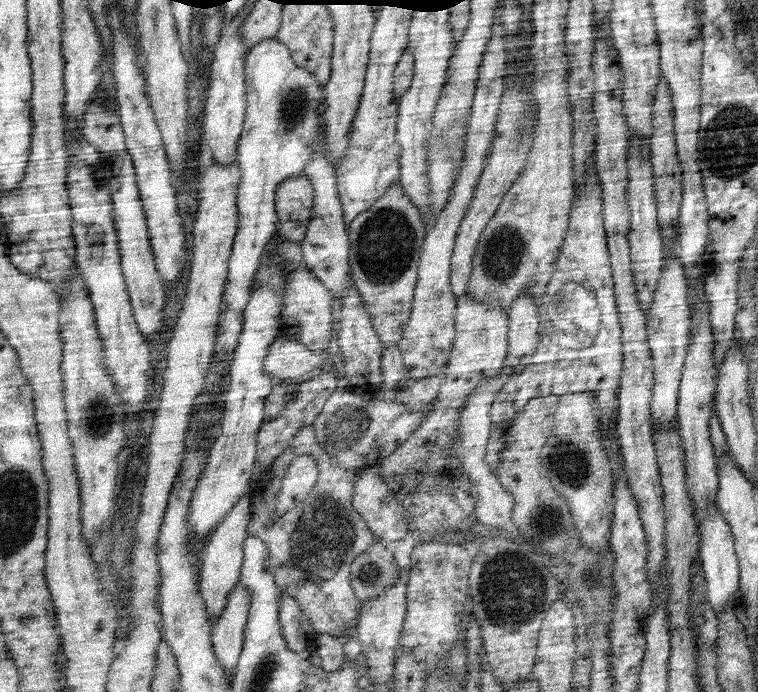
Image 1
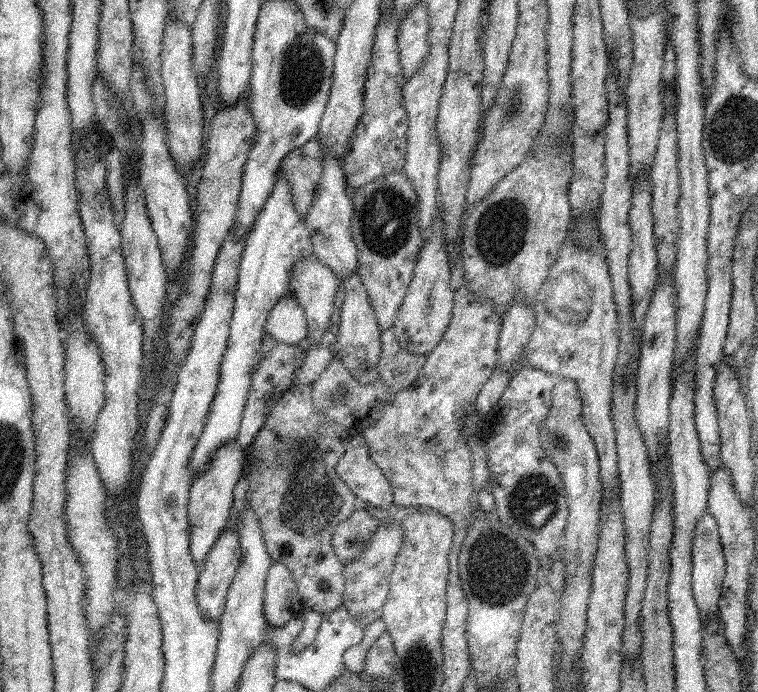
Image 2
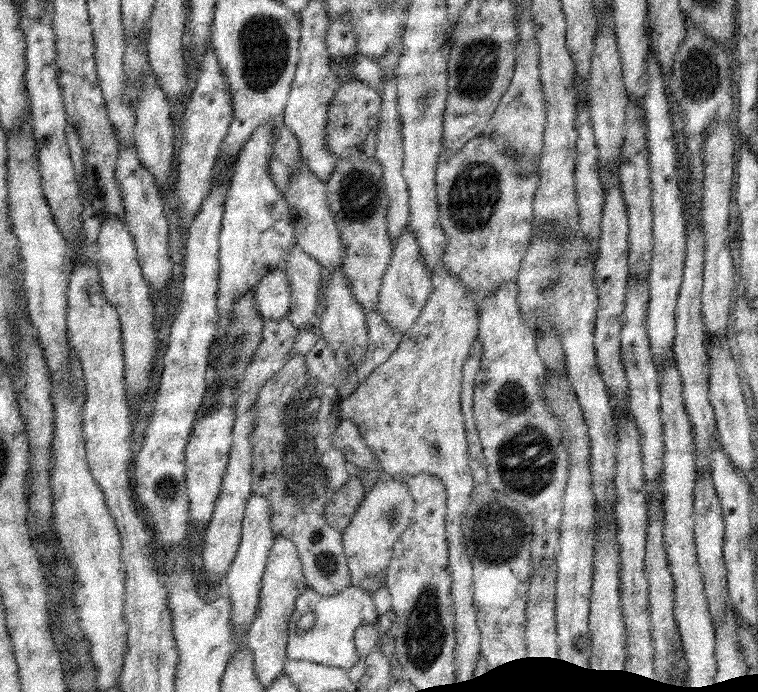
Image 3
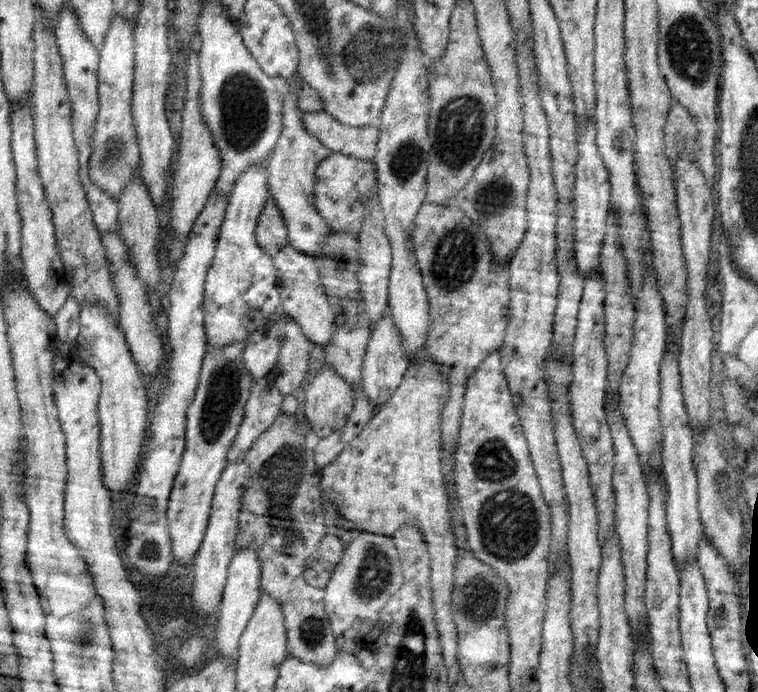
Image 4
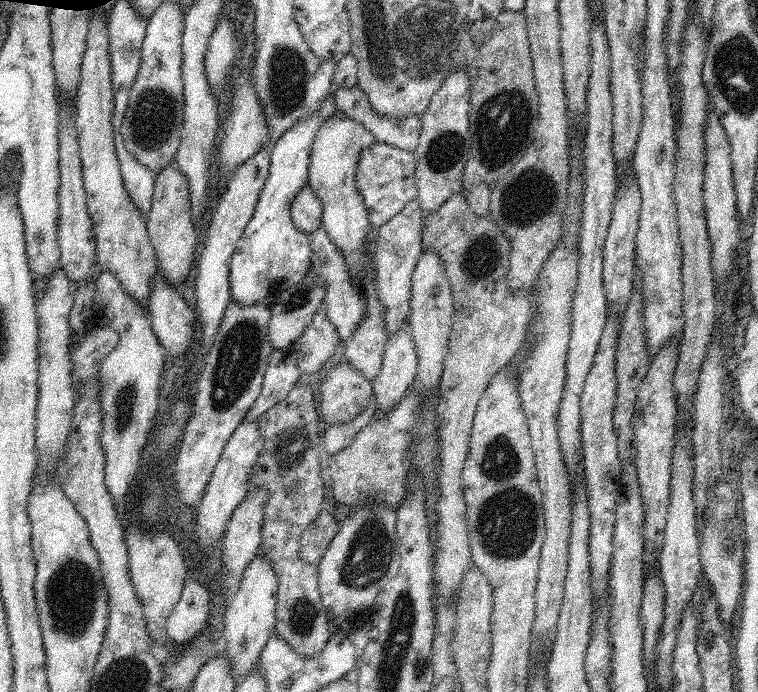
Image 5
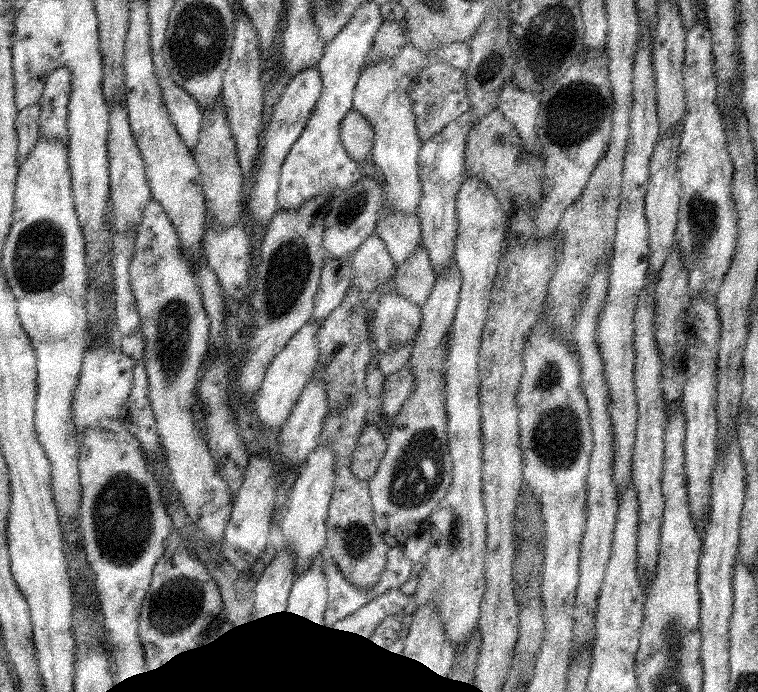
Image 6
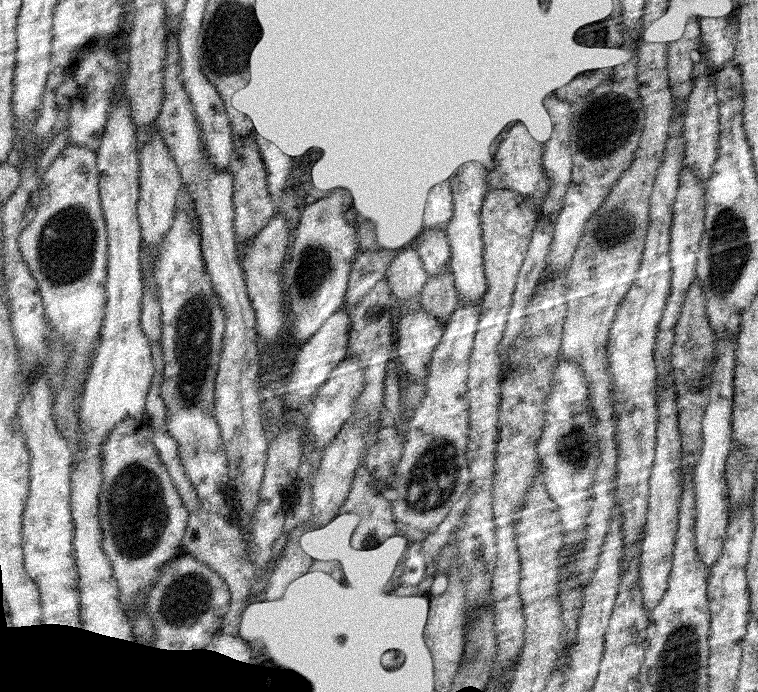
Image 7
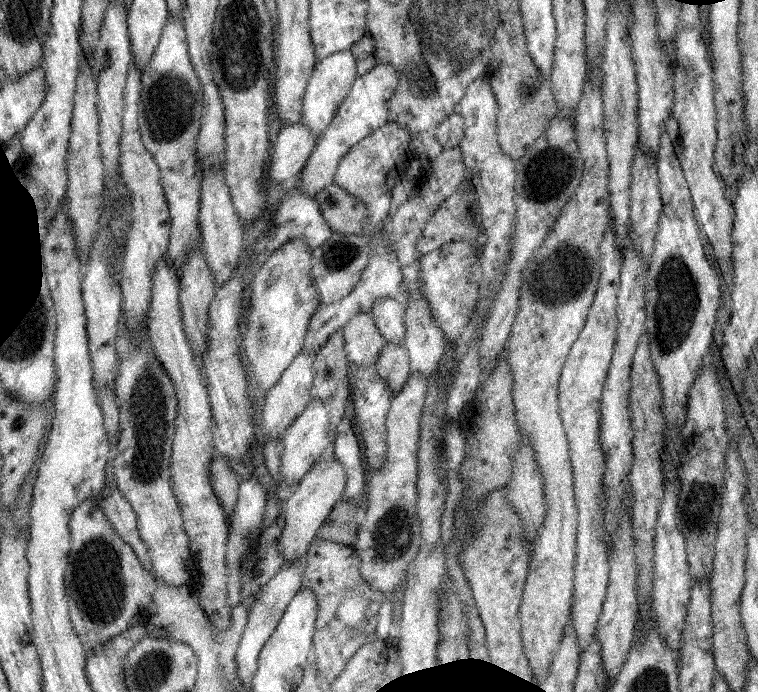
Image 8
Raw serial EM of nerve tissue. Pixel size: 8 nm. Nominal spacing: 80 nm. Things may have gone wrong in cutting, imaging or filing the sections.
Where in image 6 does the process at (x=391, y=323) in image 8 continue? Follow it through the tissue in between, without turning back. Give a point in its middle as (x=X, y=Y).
(x=403, y=234)

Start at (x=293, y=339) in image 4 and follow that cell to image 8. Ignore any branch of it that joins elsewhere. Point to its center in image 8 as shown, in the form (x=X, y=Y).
(x=364, y=343)

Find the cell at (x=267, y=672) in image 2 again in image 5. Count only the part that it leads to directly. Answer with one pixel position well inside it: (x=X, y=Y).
(x=251, y=620)

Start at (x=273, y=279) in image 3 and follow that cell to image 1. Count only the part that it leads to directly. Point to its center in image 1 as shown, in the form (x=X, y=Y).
(x=288, y=359)

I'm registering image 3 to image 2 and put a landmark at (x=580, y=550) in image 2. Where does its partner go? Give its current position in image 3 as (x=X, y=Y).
(x=577, y=506)

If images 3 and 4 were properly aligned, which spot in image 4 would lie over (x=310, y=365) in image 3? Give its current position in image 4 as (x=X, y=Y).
(x=291, y=429)

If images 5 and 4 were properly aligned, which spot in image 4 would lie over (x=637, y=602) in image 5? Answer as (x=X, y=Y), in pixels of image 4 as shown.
(x=646, y=588)

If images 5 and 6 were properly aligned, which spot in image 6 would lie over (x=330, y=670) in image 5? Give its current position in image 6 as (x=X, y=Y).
(x=383, y=588)

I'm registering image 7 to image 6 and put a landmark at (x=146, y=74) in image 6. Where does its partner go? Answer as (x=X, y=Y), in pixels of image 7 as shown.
(x=179, y=68)

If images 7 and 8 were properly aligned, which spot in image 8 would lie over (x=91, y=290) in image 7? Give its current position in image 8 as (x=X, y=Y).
(x=42, y=366)

